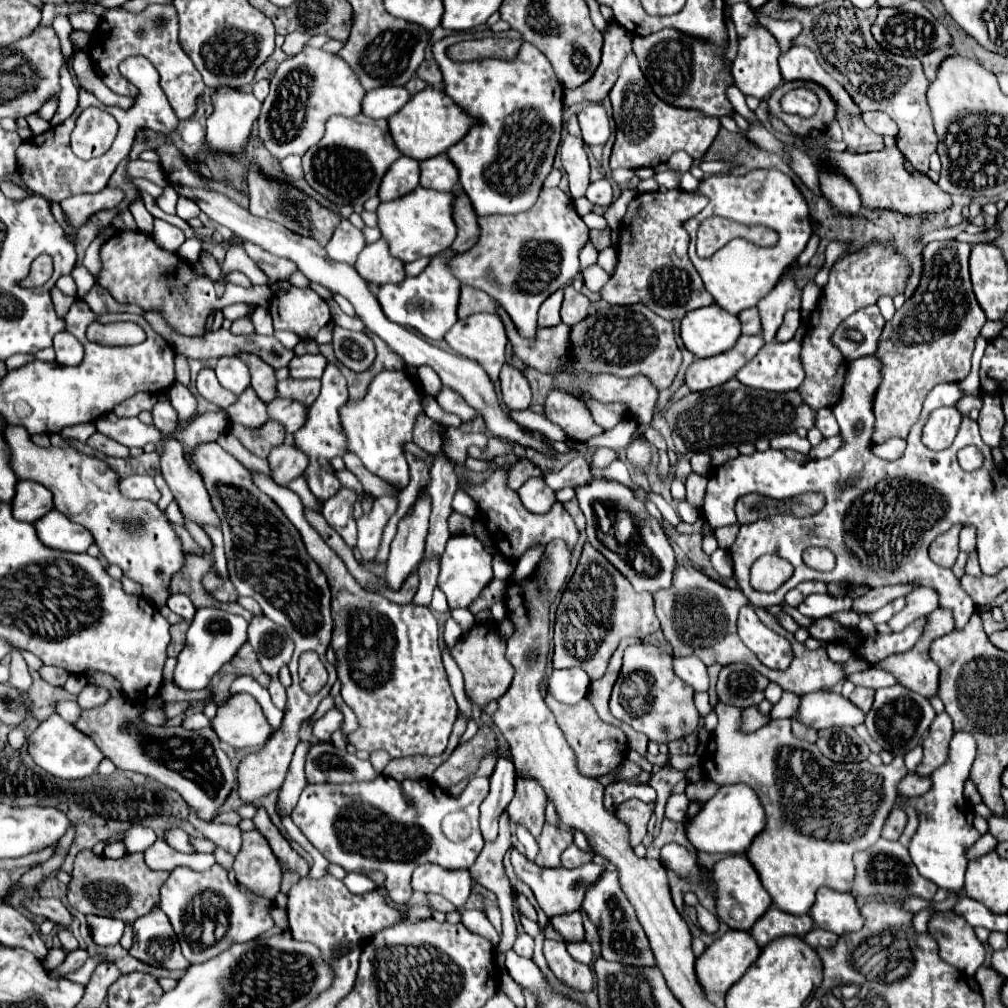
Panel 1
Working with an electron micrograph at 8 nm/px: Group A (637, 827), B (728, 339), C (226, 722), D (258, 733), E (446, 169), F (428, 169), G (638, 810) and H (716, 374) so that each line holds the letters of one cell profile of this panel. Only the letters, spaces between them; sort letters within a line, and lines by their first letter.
A G
B
C D
E F
H

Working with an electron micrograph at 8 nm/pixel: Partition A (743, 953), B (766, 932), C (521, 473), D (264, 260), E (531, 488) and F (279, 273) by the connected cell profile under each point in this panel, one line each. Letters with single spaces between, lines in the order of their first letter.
A
B
C
D F
E

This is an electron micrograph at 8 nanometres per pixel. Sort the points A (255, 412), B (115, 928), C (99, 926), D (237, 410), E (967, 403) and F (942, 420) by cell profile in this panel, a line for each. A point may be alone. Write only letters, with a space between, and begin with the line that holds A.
A D
B C
E
F

